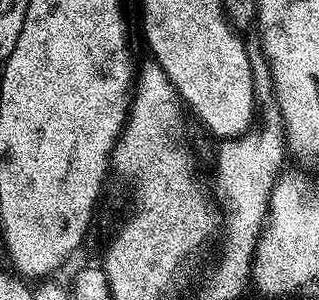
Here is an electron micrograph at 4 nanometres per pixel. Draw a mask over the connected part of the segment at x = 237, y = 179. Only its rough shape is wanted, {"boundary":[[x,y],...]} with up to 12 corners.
{"boundary":[[246,36],[259,124],[217,149],[227,233],[254,250],[287,165],[260,36]]}

